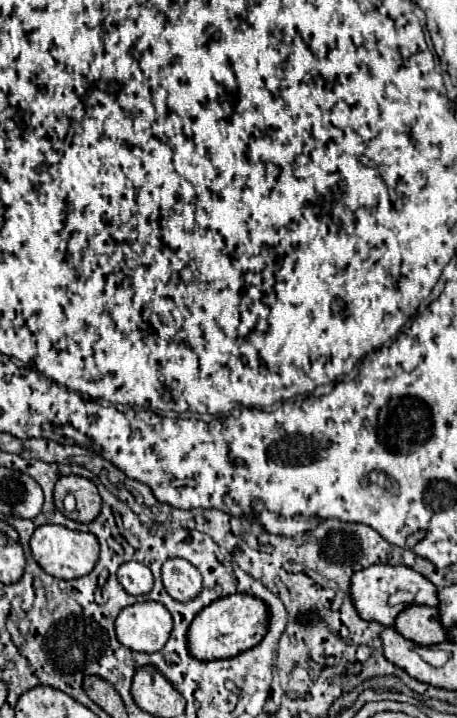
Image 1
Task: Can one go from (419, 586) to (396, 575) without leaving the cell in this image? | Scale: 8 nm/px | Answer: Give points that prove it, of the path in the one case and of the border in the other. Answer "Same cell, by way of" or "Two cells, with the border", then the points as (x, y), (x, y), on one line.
Same cell, by way of (418, 581)

